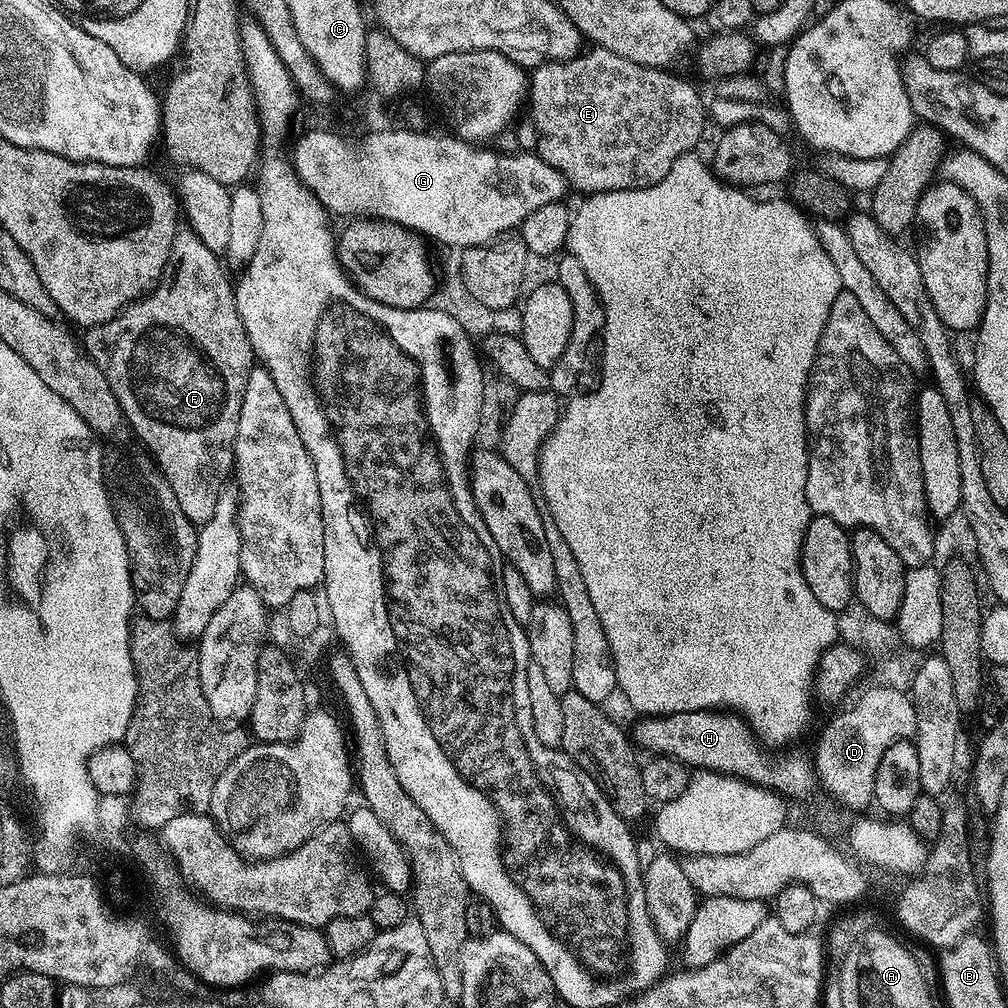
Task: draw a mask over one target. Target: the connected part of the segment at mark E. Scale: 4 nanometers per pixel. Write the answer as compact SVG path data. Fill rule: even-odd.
M589 47L581 51L579 55L573 56L571 60L551 60L549 64L541 64L530 76L530 87L526 93L527 103L532 103L532 113L530 119L536 124L537 146L535 155L540 156L547 164L554 166L563 174L565 181L578 188L582 194L594 192L613 192L614 190L634 190L635 188L649 188L666 174L670 174L670 166L680 156L687 156L693 151L692 148L700 140L700 135L704 132L704 118L706 122L706 104L700 101L700 96L696 93L696 88L692 84L687 84L684 80L679 80L676 76L671 76L671 71L662 68L651 68L642 66L638 62L630 62L630 58L622 58L622 54L614 54L605 48Z

